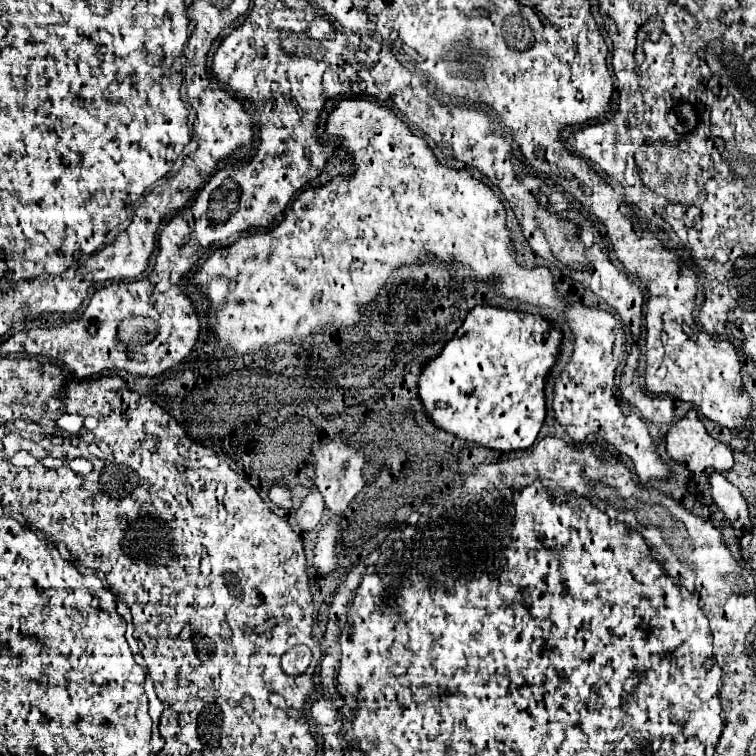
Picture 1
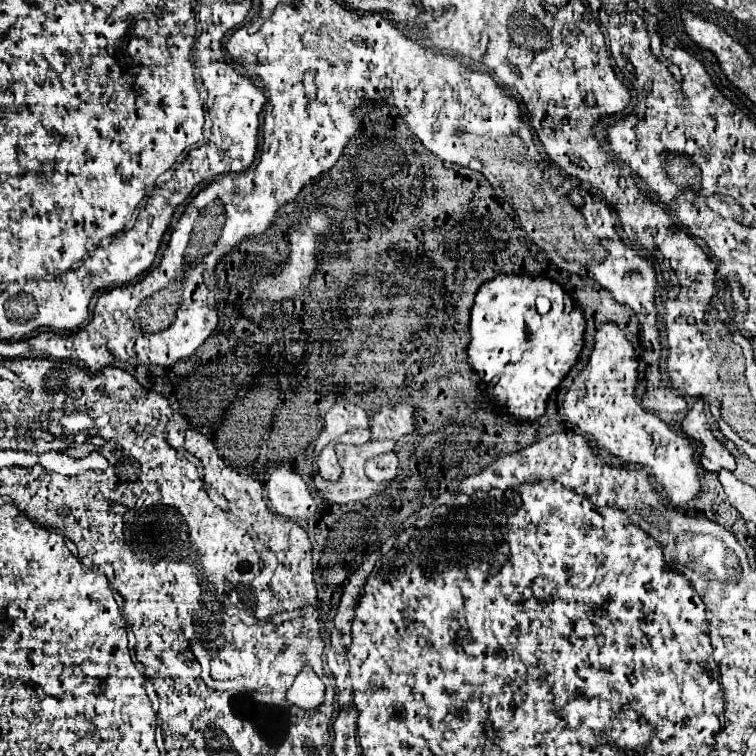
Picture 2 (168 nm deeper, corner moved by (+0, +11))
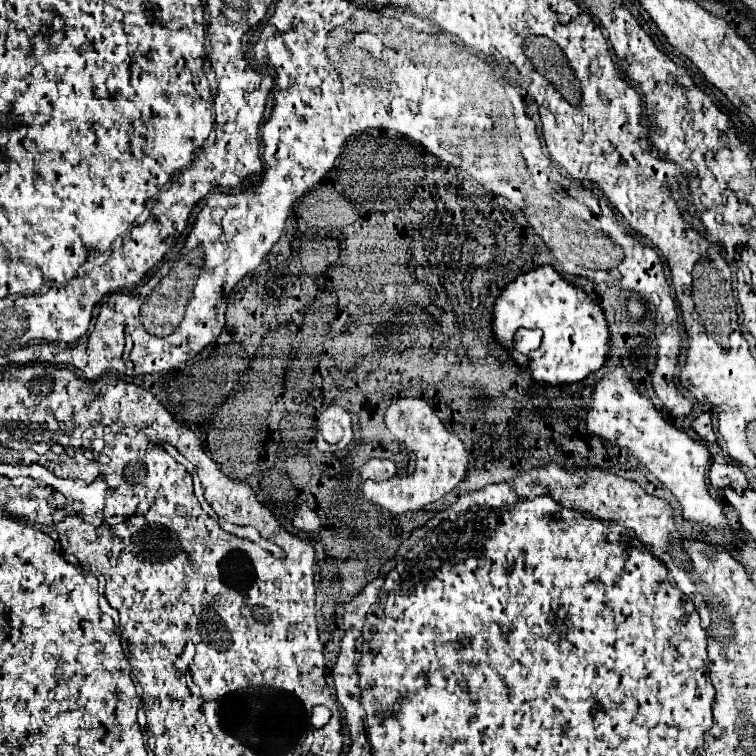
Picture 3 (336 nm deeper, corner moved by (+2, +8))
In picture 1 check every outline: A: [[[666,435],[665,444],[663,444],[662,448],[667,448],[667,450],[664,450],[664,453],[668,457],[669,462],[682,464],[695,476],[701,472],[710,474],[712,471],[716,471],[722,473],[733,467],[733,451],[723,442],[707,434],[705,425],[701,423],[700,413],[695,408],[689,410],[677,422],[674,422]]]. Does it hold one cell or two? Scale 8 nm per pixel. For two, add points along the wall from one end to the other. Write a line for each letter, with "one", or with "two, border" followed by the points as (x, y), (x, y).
A: one

